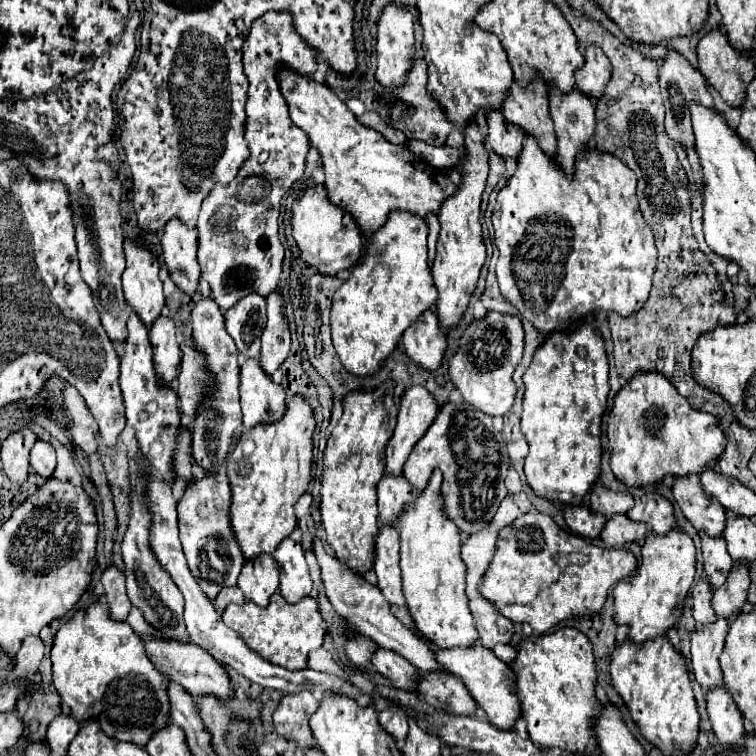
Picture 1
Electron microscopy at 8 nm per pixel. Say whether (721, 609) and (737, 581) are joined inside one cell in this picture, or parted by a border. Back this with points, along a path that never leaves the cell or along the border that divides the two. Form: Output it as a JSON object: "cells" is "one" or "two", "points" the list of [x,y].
{"cells":"one","points":[[736,599]]}

